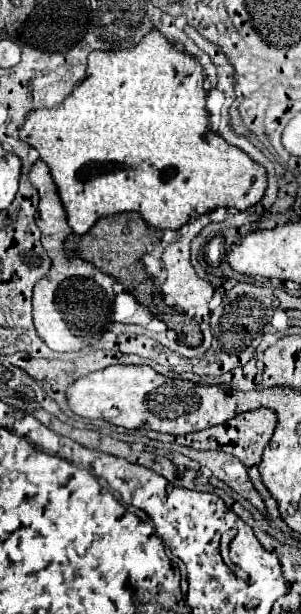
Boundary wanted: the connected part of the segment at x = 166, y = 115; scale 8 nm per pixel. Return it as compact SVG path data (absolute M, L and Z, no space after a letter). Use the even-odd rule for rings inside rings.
M151 30L147 36L143 36L143 40L129 48L129 50L111 50L111 52L103 52L103 50L95 50L89 54L89 66L87 66L87 78L73 90L71 98L67 98L61 106L57 108L41 108L41 110L33 110L25 124L21 126L21 140L27 142L29 146L33 146L39 156L45 160L45 164L51 170L51 176L59 188L63 206L67 210L67 218L69 218L69 226L73 228L75 234L85 234L91 230L91 226L109 214L117 214L117 212L127 212L127 210L135 210L139 212L147 224L161 228L161 230L179 230L183 224L195 220L201 214L207 214L207 210L219 208L219 206L227 206L227 208L237 208L237 210L247 210L249 206L255 206L257 202L261 202L261 198L265 196L267 190L267 172L263 166L259 166L257 162L253 162L253 158L249 158L247 152L243 152L237 146L229 146L217 132L211 130L209 126L209 112L207 112L207 92L203 88L205 76L203 76L203 66L199 62L197 56L187 54L185 50L177 50L173 42L169 42L159 30Z

